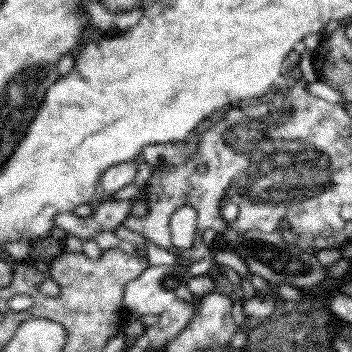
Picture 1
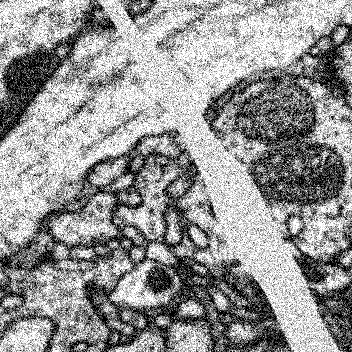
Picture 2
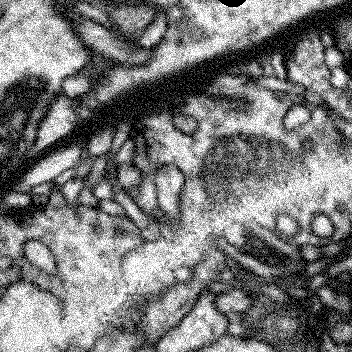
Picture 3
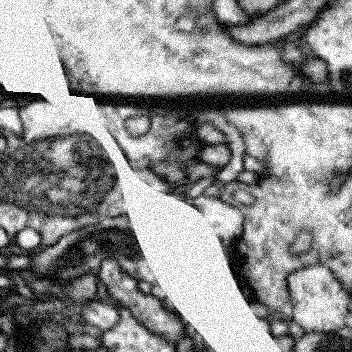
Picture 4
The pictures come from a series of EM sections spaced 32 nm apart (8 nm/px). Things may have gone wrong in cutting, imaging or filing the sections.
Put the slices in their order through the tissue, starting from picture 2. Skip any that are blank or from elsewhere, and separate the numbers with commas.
2, 1, 3, 4

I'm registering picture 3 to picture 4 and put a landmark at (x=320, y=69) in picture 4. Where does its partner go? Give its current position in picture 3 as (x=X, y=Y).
(x=68, y=85)

